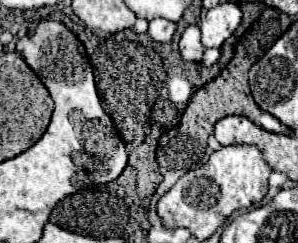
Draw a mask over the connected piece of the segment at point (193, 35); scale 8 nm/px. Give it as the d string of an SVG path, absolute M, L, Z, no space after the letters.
M190 25L180 39L180 55L184 61L200 61L204 47L200 41L200 27L198 25Z

